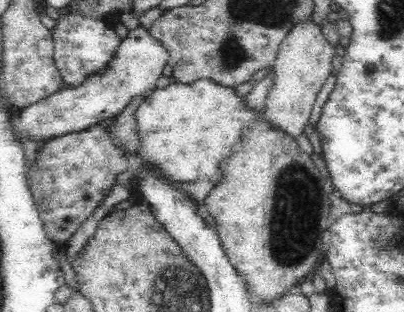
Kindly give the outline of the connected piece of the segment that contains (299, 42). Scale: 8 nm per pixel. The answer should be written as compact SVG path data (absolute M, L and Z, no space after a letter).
M312 18L301 20L290 28L278 48L271 68L274 74L273 85L264 101L265 117L273 127L283 129L297 140L309 124L309 116L321 86L333 74L331 60L335 55L334 46L325 38L322 28Z

